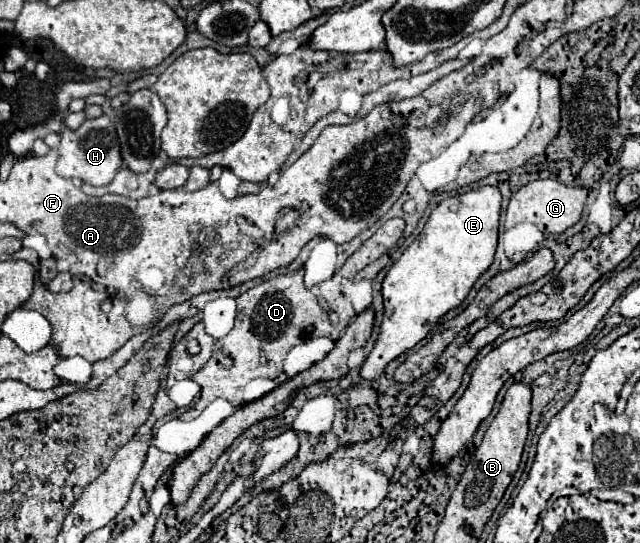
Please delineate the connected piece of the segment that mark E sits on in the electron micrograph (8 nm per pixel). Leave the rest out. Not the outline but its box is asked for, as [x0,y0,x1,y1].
[361,185,501,379]

